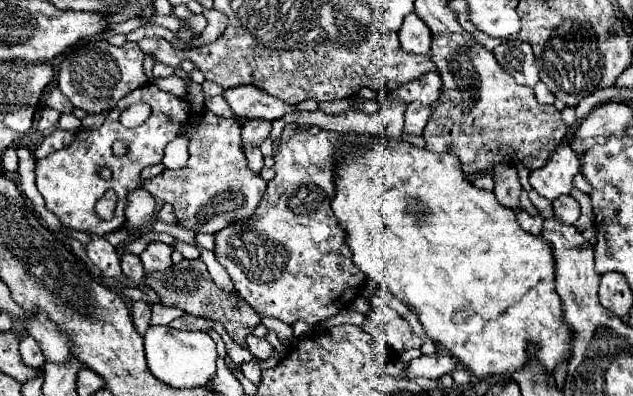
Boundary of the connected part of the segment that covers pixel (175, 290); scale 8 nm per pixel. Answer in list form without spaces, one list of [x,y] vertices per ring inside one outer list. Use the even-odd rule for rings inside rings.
[[[182,259],[178,265],[172,265],[164,273],[144,275],[144,281],[146,281],[146,285],[150,285],[160,295],[164,305],[178,307],[178,309],[182,309],[190,315],[206,317],[206,319],[214,319],[214,321],[222,323],[226,333],[242,347],[246,347],[246,337],[260,323],[260,315],[246,301],[242,301],[236,293],[220,289],[212,281],[212,277],[210,277],[206,265],[202,263],[202,259],[192,259],[192,261]]]

